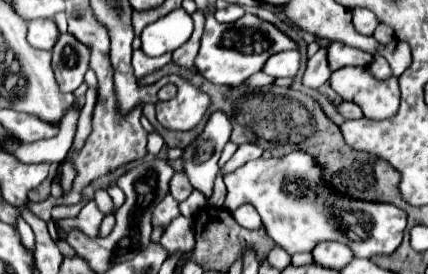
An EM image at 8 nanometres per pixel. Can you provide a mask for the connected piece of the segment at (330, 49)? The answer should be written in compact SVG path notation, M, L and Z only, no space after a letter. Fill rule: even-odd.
M331 42L327 46L327 62L331 70L339 70L343 66L362 66L368 67L373 61L373 55L351 48L341 42Z

